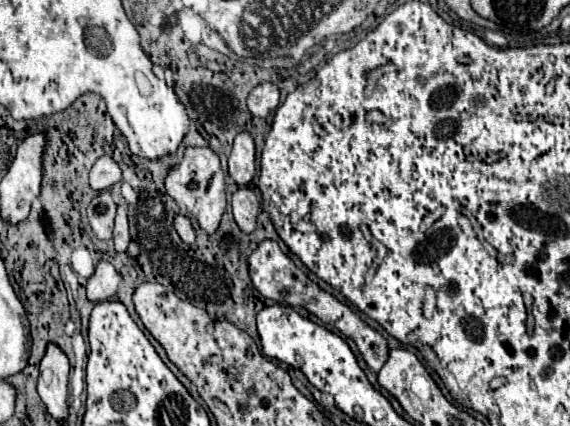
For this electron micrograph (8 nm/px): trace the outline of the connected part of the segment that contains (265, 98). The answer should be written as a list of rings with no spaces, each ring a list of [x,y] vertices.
[[[262,83],[262,85],[258,85],[256,89],[250,91],[248,109],[254,117],[264,119],[278,107],[278,101],[280,101],[278,87],[274,83]]]

